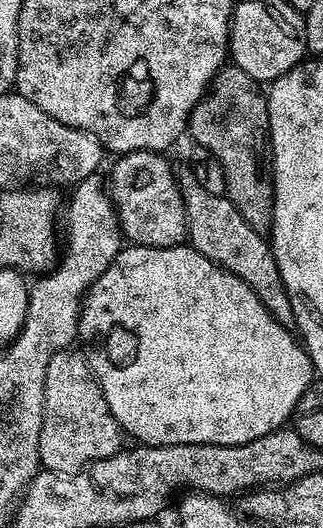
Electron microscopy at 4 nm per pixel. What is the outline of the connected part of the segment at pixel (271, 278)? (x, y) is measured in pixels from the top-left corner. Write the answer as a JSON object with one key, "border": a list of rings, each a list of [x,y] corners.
{"border":[[[187,169],[181,170],[178,175],[182,201],[186,209],[186,221],[188,222],[187,242],[202,257],[214,261],[220,267],[225,267],[230,273],[242,277],[254,293],[266,305],[266,309],[276,318],[283,327],[291,328],[294,320],[290,309],[290,297],[284,288],[282,277],[278,273],[278,265],[274,261],[274,253],[269,240],[260,235],[242,218],[242,213],[229,201],[227,195],[215,195],[206,193],[194,173]]]}

